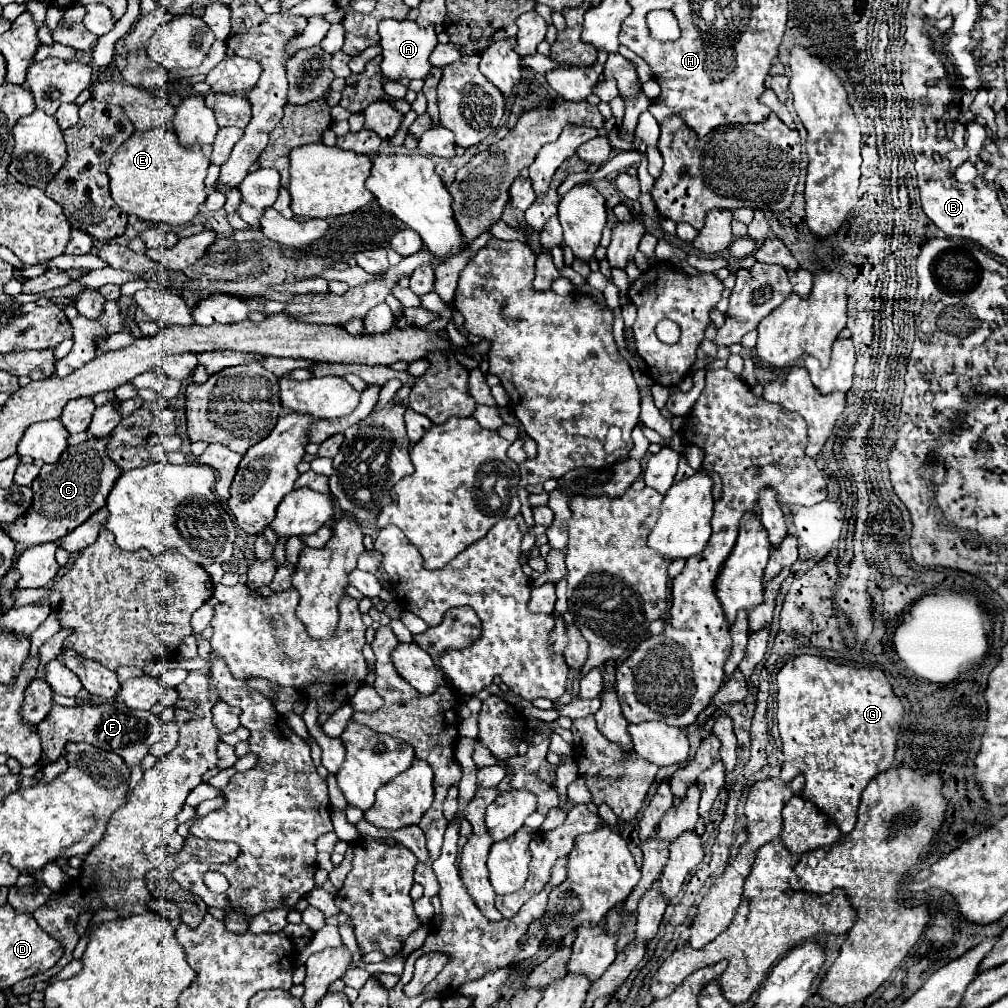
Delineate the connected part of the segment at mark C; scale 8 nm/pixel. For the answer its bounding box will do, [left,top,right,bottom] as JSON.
[3,435,121,549]

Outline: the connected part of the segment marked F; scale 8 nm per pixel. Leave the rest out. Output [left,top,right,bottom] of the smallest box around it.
[37,699,163,767]

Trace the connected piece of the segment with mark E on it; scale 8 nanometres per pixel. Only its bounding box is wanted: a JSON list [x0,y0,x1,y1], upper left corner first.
[107,127,209,225]

